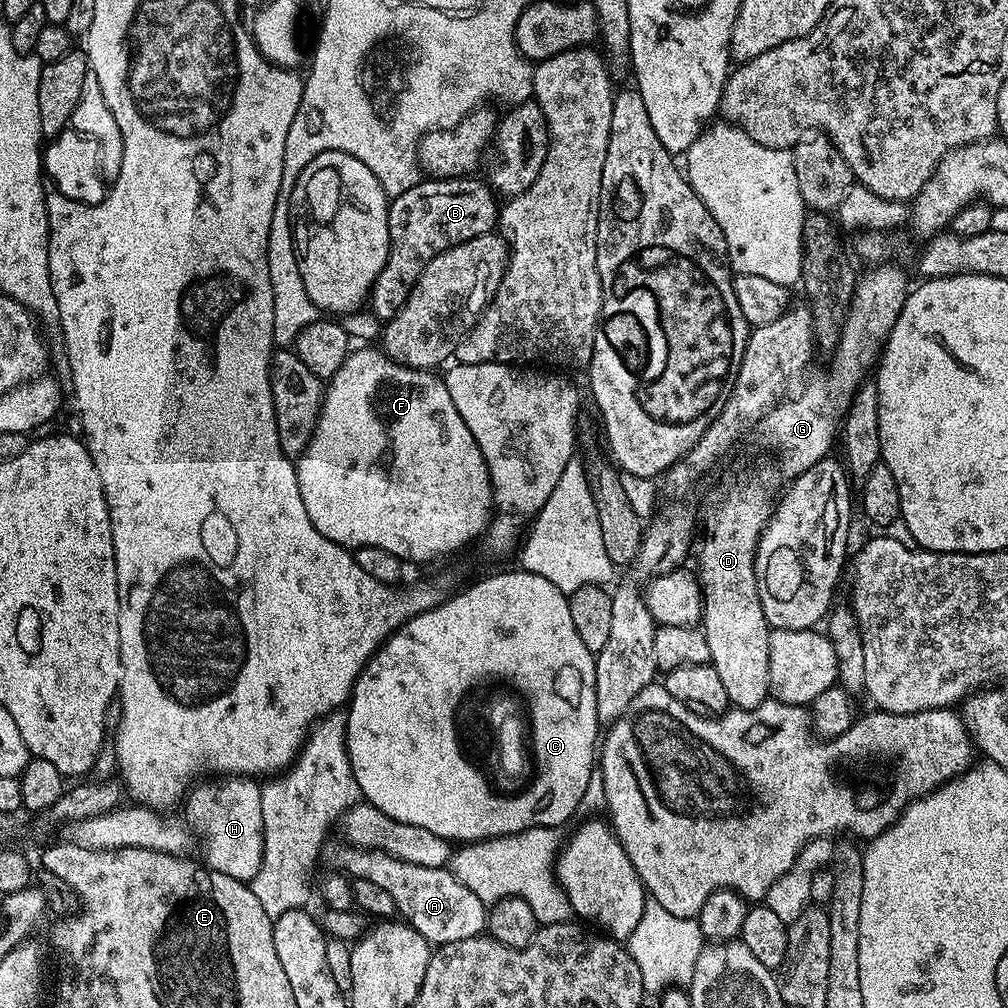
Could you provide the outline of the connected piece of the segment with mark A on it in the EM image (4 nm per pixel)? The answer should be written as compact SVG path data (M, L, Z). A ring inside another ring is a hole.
M347 850L340 856L343 871L349 877L378 882L390 898L394 898L397 913L412 925L418 934L428 939L429 945L439 946L452 942L462 942L466 938L481 935L486 928L486 906L447 867L427 868L417 864L403 864L395 856L383 854L361 854Z

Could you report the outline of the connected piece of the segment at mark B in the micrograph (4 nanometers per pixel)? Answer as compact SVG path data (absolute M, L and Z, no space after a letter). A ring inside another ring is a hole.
M424 178L402 194L391 197L388 205L388 257L386 266L372 283L370 311L382 322L399 312L408 300L412 287L419 282L422 270L435 256L482 234L498 224L498 196L483 179Z

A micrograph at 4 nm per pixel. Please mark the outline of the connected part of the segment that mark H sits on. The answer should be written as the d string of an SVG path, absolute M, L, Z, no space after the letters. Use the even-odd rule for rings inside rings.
M228 774L223 778L204 778L201 784L193 783L186 792L186 804L188 800L188 816L192 820L197 820L200 823L200 828L204 831L204 856L206 859L207 867L211 868L214 872L221 872L235 880L243 880L249 882L254 878L259 867L262 866L263 858L263 822L262 822L262 798L260 797L261 785L255 779L249 778L243 774Z

